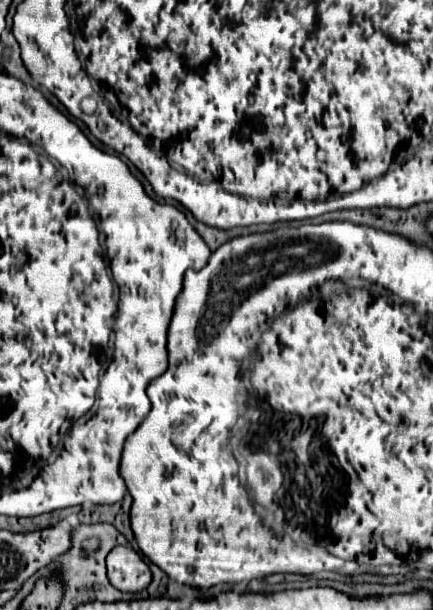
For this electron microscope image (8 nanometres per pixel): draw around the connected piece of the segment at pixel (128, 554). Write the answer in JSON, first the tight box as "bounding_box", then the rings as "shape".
{"bounding_box":[108,545,152,591],"shape":[[[118,545],[108,553],[108,579],[118,591],[144,591],[152,581],[152,571],[130,545]]]}

